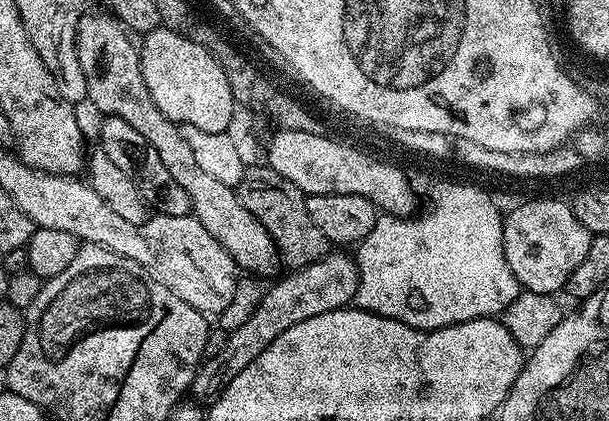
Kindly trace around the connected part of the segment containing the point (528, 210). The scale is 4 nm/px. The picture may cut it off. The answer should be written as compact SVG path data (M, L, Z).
M559 197L544 198L531 199L506 212L503 248L505 261L509 261L509 269L513 269L513 277L517 277L522 290L555 295L566 288L573 269L577 269L585 253L589 253L593 236L581 221L577 221L570 202Z

